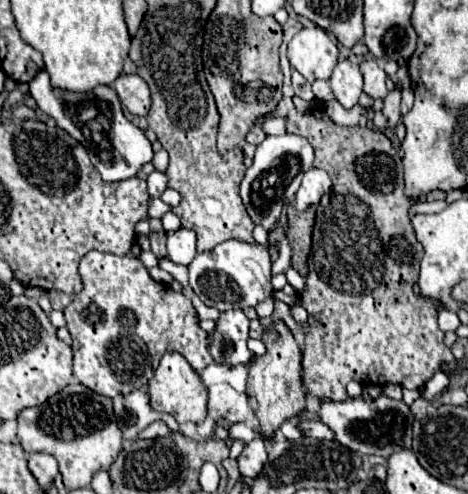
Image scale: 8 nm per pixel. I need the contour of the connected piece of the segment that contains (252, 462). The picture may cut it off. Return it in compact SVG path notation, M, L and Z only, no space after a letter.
M258 436L254 438L250 444L246 444L244 452L238 458L238 466L240 466L240 474L244 478L258 478L262 472L262 466L266 462L266 448L264 448L264 438Z

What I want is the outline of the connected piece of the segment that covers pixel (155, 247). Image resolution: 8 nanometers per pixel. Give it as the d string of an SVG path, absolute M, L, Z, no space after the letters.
M154 232L150 234L150 246L152 246L152 252L160 258L166 256L166 234L164 232Z

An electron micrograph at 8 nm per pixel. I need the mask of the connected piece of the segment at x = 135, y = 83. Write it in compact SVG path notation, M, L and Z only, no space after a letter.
M122 72L122 76L118 76L118 80L114 80L114 90L118 92L120 102L134 114L134 116L146 116L150 110L150 90L148 84L138 76L138 74L126 74Z

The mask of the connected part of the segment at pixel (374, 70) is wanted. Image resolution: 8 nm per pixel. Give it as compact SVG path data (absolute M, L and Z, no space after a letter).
M364 60L360 64L360 72L364 76L364 92L372 98L386 98L386 72L380 68L376 60Z

